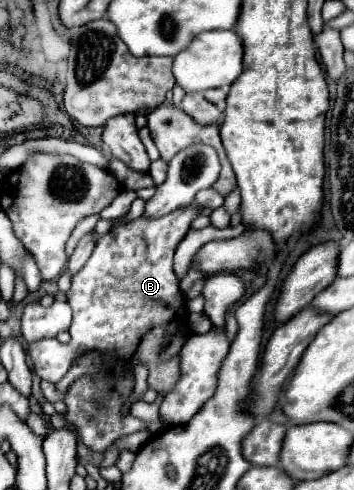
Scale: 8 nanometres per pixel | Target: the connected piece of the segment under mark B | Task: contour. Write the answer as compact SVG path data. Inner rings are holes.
M197 207L187 209L175 209L175 213L169 213L159 219L147 219L139 217L131 223L123 223L113 227L107 235L103 235L85 267L71 279L71 289L67 291L67 303L73 309L73 323L71 323L71 341L67 345L58 342L55 338L43 339L29 345L29 355L35 365L35 373L39 373L41 379L47 379L51 383L57 383L65 377L65 373L71 369L75 357L83 351L99 351L99 353L111 353L113 363L99 373L83 375L77 381L71 383L63 403L67 405L65 421L69 427L75 429L77 437L91 449L105 453L117 439L131 435L135 431L145 429L145 423L141 419L135 419L133 415L123 415L123 405L127 403L129 395L133 393L133 373L135 367L147 365L149 377L147 383L151 389L155 389L159 395L167 395L175 383L181 377L179 367L179 355L171 359L161 359L163 351L169 347L171 339L179 331L187 331L187 311L185 301L179 291L179 279L173 273L173 255L179 245L179 241L185 237L185 233L191 227L191 221L197 217Z

